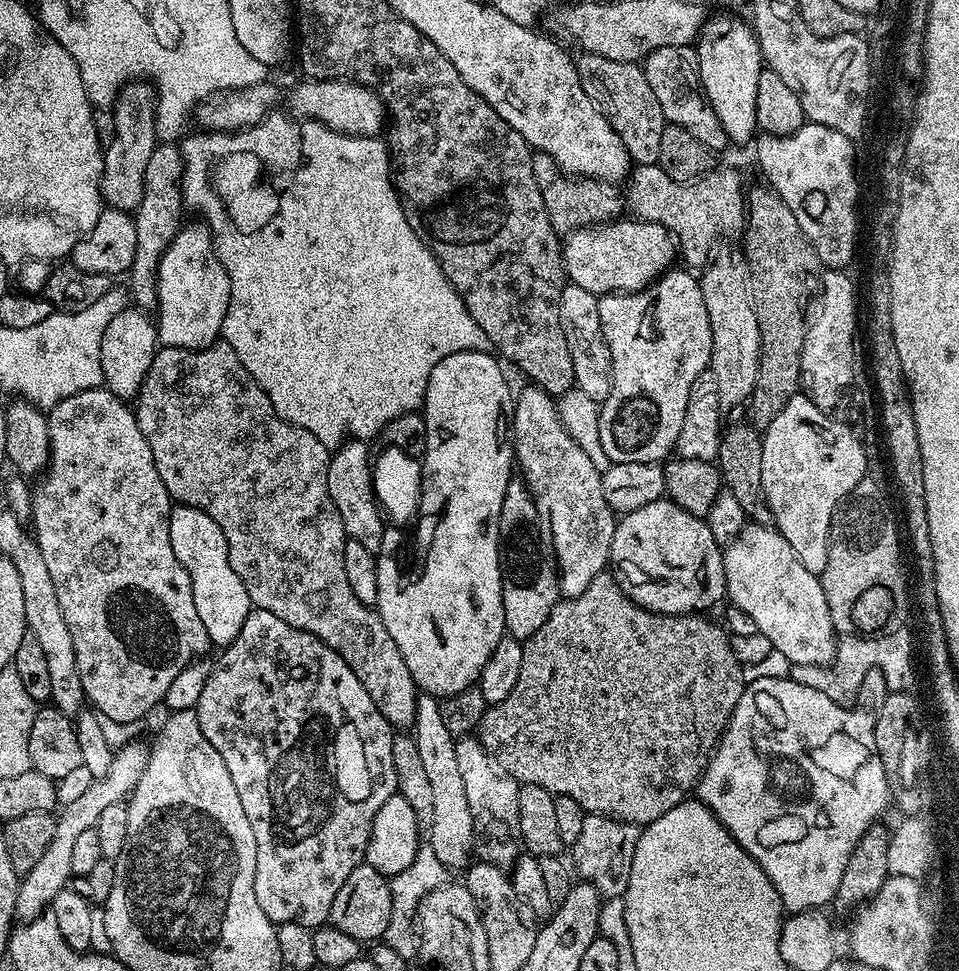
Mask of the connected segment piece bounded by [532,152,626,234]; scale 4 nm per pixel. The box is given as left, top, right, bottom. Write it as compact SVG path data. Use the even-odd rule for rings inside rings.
M536 152L532 157L534 182L538 182L538 190L542 190L542 202L546 202L546 214L550 218L550 226L558 234L576 232L580 228L590 228L621 219L625 201L616 197L617 189L601 180L585 180L573 178L557 168L554 158L545 152Z

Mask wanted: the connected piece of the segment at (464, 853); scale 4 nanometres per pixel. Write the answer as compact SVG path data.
M420 694L416 697L416 713L411 726L411 735L416 737L418 754L422 754L422 767L426 769L426 779L430 781L430 791L434 801L434 814L426 844L449 870L467 869L474 856L476 831L474 820L470 818L470 805L466 803L466 790L462 787L462 774L458 771L458 762L454 759L457 737L446 730L442 722L441 701L437 697Z

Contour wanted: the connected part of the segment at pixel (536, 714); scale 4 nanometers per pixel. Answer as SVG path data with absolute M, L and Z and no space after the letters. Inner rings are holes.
M611 571L599 572L581 596L560 599L550 618L546 618L546 623L538 629L538 634L523 641L522 670L518 674L518 686L510 690L505 700L488 706L482 714L478 727L480 745L487 750L496 767L507 776L514 777L517 784L542 786L557 796L574 798L574 802L578 802L585 813L610 816L613 820L625 820L627 824L641 826L662 818L666 810L674 810L674 806L689 799L720 742L720 735L728 725L734 706L738 706L738 698L744 693L746 676L740 673L742 665L732 653L729 633L719 623L716 625L714 621L704 619L708 618L700 614L663 616L646 610L623 592Z

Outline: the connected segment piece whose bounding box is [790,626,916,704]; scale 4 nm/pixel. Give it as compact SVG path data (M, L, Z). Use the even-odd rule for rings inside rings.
M905 626L876 637L844 636L837 643L832 666L796 664L791 667L790 678L799 684L818 689L836 703L846 704L855 697L861 674L873 668L882 672L889 691L907 691L913 687L916 664L914 636L909 627Z

